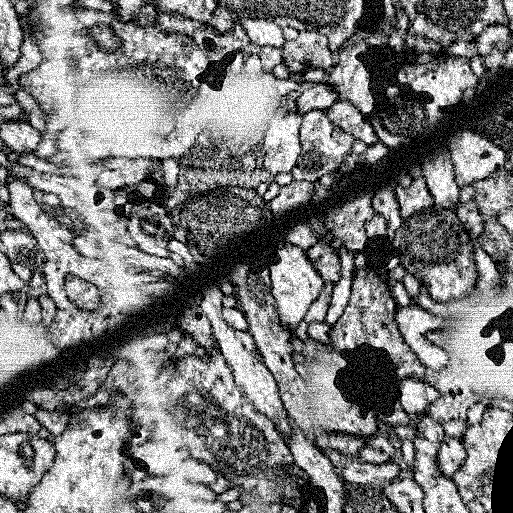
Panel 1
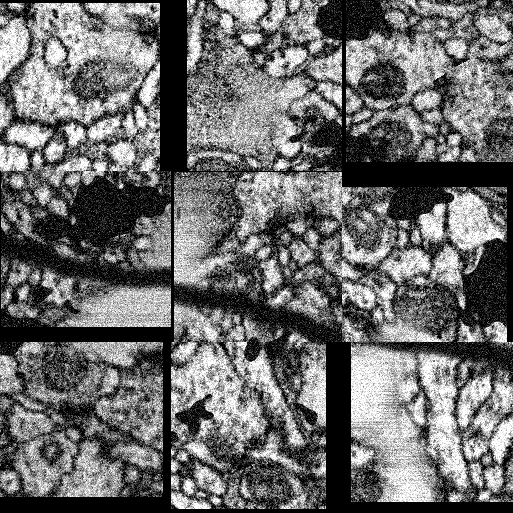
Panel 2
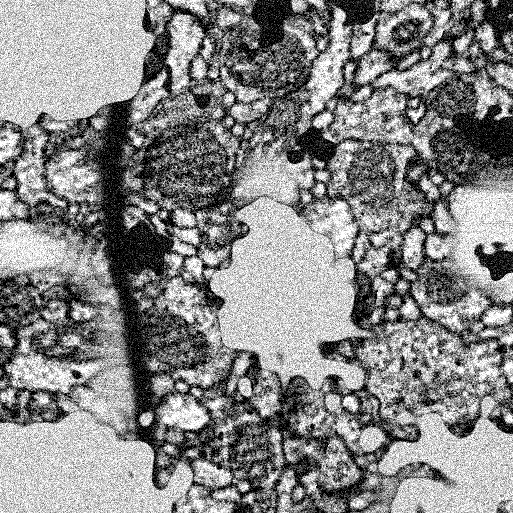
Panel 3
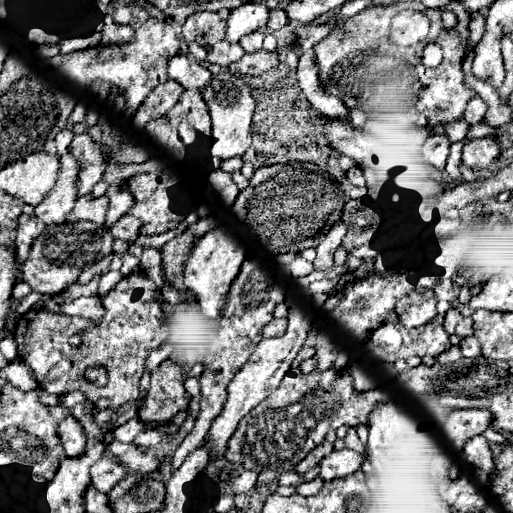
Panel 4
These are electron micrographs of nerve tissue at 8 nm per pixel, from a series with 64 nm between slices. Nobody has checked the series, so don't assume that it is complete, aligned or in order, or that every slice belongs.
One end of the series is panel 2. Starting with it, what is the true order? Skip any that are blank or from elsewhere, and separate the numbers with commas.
2, 1, 4, 3

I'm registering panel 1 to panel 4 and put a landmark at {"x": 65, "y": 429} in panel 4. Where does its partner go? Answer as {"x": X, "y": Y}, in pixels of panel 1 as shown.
{"x": 452, "y": 455}

